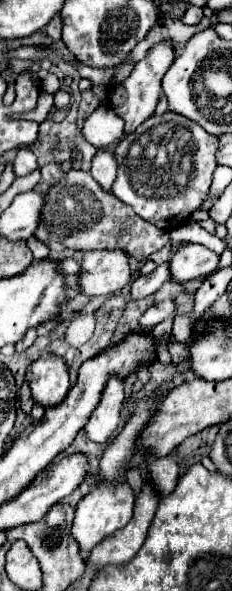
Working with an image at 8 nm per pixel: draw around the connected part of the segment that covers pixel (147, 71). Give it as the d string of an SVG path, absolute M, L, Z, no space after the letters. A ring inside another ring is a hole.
M160 42L156 44L148 54L146 58L142 58L140 62L136 62L136 68L132 70L132 74L122 82L122 84L116 84L110 88L110 94L108 94L108 104L110 108L126 122L124 126L124 134L132 134L146 118L150 118L156 110L156 104L158 104L158 96L162 92L162 78L164 74L168 72L168 68L172 66L172 60L174 60L174 50L168 42Z

